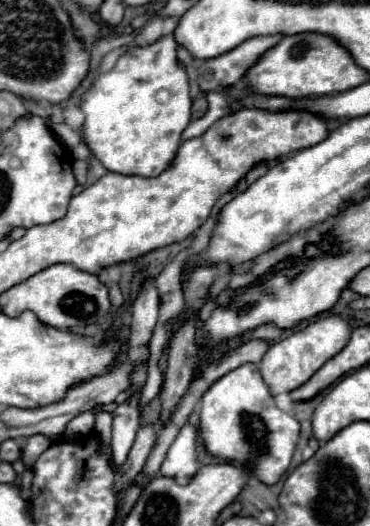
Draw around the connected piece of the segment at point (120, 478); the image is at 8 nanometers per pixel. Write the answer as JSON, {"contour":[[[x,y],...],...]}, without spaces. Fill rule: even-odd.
{"contour":[[[145,423],[141,425],[141,429],[137,431],[137,437],[135,437],[135,443],[129,451],[129,457],[127,457],[127,463],[123,465],[121,473],[115,475],[115,491],[123,489],[129,481],[133,481],[133,475],[137,475],[137,471],[143,469],[153,445],[157,441],[157,431],[155,431],[155,425],[153,423]]]}

